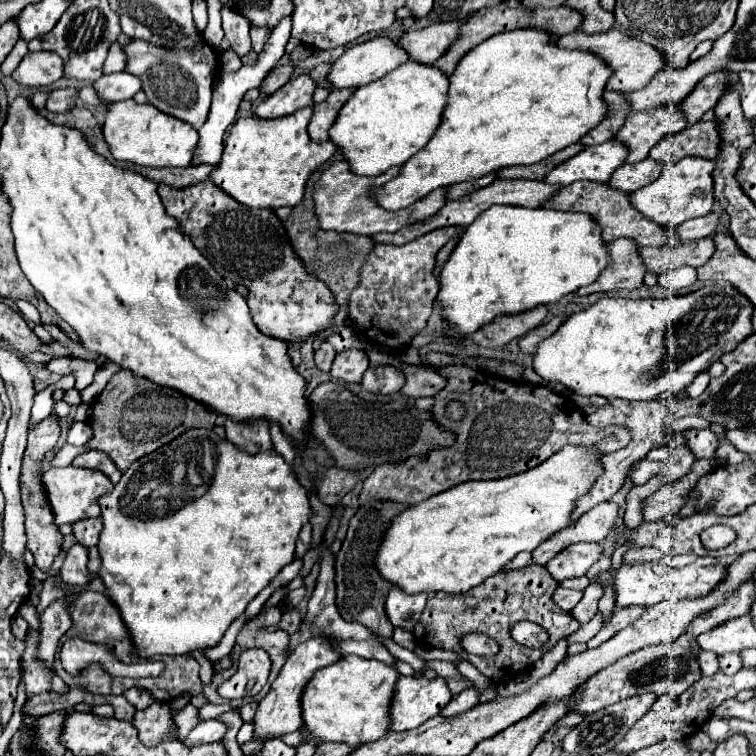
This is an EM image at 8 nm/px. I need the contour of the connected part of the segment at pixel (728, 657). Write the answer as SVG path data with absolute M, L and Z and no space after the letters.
M724 654L720 656L720 668L724 674L734 674L742 668L742 662L740 662L740 656L738 654Z

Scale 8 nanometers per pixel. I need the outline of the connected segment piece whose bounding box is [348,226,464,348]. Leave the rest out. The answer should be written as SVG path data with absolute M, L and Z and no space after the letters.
M448 226L432 230L404 246L376 244L370 252L358 288L350 294L348 320L352 326L362 330L366 336L376 334L376 326L398 338L400 348L410 344L410 340L426 328L426 320L432 312L432 302L439 291L439 283L433 271L438 250L454 236L462 236L462 226Z

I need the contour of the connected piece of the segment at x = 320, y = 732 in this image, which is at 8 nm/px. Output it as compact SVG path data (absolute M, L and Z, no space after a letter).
M344 656L332 666L316 672L312 682L306 684L302 696L302 718L306 728L320 742L344 742L350 746L374 742L388 736L390 704L394 698L400 672L394 666L360 656Z

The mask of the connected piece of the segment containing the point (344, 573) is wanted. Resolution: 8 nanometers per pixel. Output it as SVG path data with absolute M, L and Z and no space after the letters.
M370 500L362 504L356 514L350 520L346 540L342 542L342 548L336 556L336 604L340 610L340 616L348 622L360 622L378 636L392 636L392 624L388 624L388 616L384 612L386 596L392 588L390 582L384 580L384 576L378 572L376 554L384 540L386 530L390 528L392 518L396 518L400 512L404 512L408 506L392 502L392 500Z

